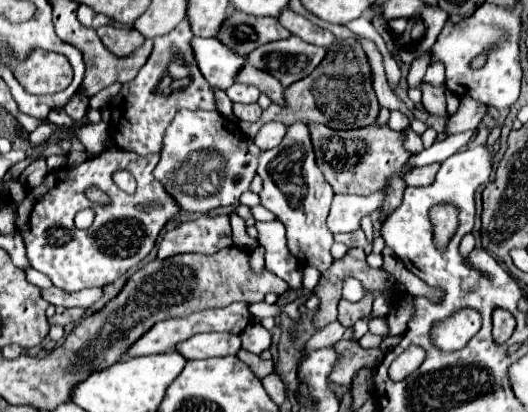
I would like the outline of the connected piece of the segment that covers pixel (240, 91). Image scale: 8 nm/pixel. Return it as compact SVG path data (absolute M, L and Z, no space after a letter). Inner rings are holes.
M232 85L226 93L232 103L256 103L260 95L260 91L252 85Z

